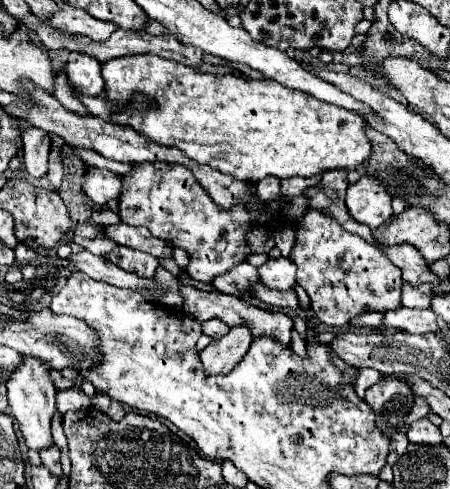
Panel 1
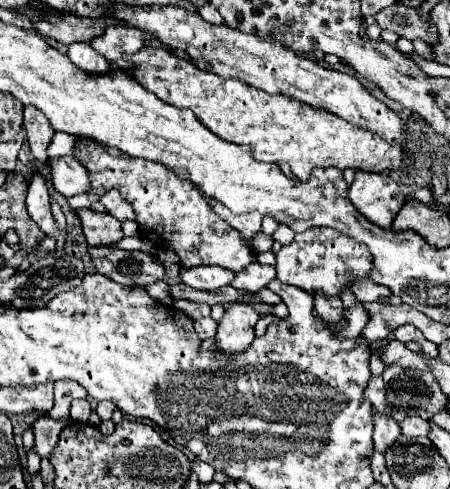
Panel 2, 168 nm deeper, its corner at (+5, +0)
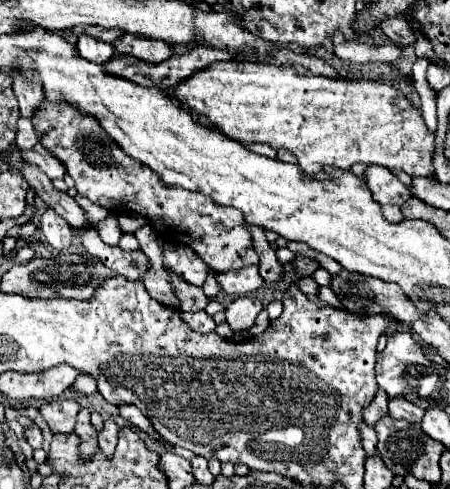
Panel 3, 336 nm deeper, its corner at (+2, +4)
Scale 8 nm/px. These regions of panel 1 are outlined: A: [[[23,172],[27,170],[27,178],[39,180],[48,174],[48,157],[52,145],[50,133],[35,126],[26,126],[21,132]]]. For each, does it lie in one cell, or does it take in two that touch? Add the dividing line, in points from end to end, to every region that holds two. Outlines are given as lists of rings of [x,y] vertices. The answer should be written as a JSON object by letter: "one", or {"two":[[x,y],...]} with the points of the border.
{"A":"one"}

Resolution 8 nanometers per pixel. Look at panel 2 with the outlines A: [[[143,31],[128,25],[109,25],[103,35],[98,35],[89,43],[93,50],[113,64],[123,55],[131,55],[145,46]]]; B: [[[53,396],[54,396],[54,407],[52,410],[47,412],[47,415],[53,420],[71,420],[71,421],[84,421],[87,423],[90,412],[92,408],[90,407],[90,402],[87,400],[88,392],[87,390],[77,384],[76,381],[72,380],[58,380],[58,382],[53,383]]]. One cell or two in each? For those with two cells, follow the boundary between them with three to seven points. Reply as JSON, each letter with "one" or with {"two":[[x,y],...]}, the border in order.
{"A":"one","B":{"two":[[86,399],[76,398],[70,403],[70,419]]}}

